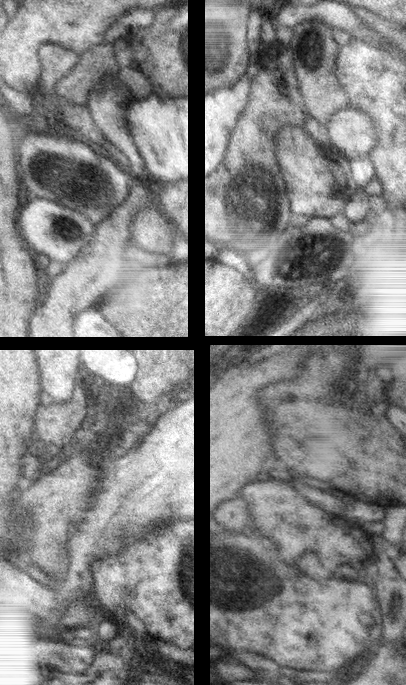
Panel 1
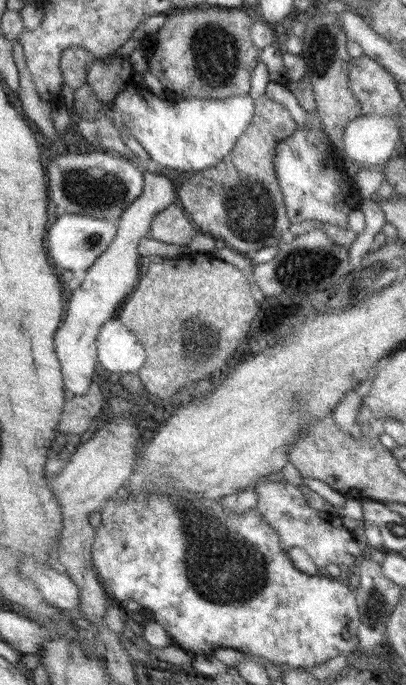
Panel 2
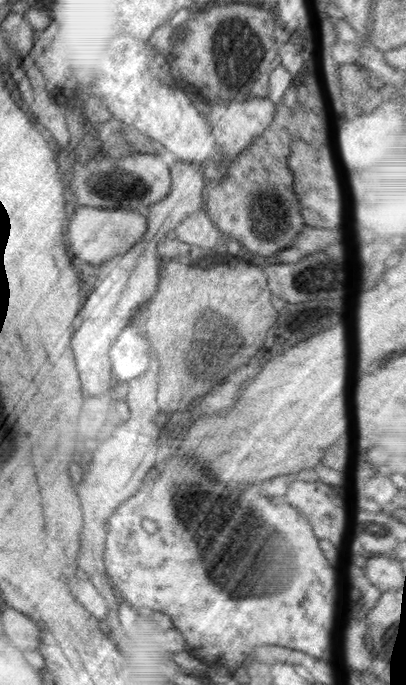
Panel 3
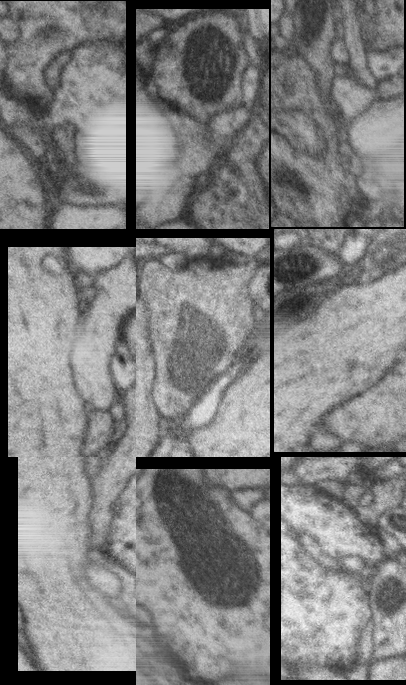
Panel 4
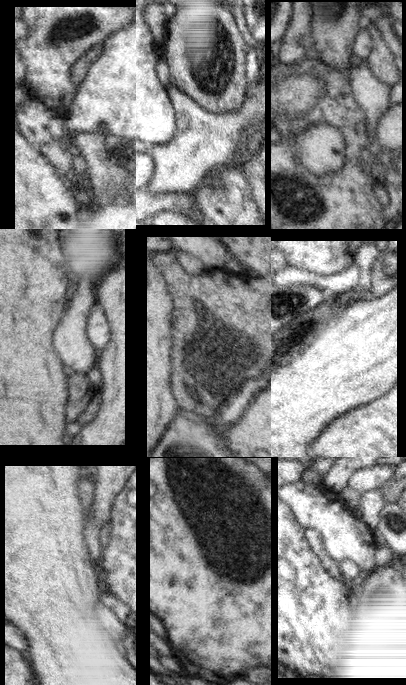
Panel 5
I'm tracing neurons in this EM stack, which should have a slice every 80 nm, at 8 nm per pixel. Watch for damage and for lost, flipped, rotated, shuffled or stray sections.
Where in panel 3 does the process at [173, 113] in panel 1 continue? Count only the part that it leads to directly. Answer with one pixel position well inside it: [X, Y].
[133, 78]

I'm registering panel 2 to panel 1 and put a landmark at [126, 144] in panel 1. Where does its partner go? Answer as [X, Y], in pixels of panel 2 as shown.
[139, 143]

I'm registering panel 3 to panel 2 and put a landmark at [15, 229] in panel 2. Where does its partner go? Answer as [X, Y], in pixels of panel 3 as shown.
[25, 224]

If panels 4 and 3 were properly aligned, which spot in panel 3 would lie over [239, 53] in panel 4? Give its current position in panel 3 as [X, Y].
[269, 48]

